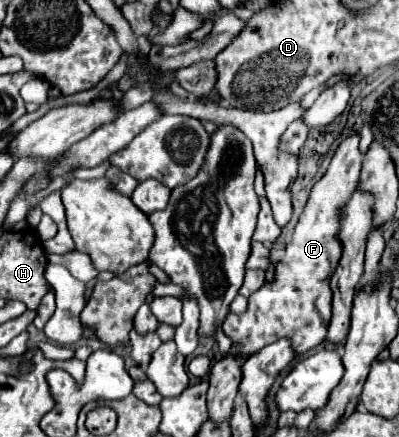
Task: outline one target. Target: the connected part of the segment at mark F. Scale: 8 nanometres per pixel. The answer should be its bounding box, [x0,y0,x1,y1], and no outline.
[222,133,362,355]

